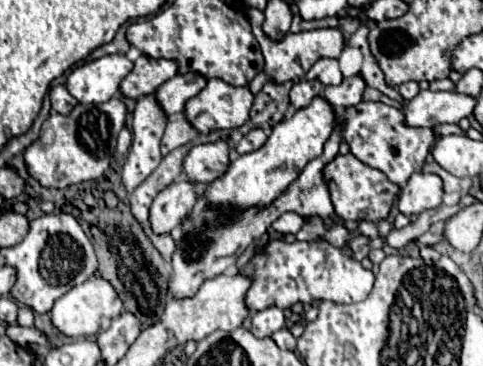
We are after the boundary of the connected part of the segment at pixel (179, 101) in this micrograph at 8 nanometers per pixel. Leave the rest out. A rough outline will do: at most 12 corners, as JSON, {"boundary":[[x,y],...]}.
{"boundary":[[174,75],[156,101],[170,117],[204,85],[202,75]]}

